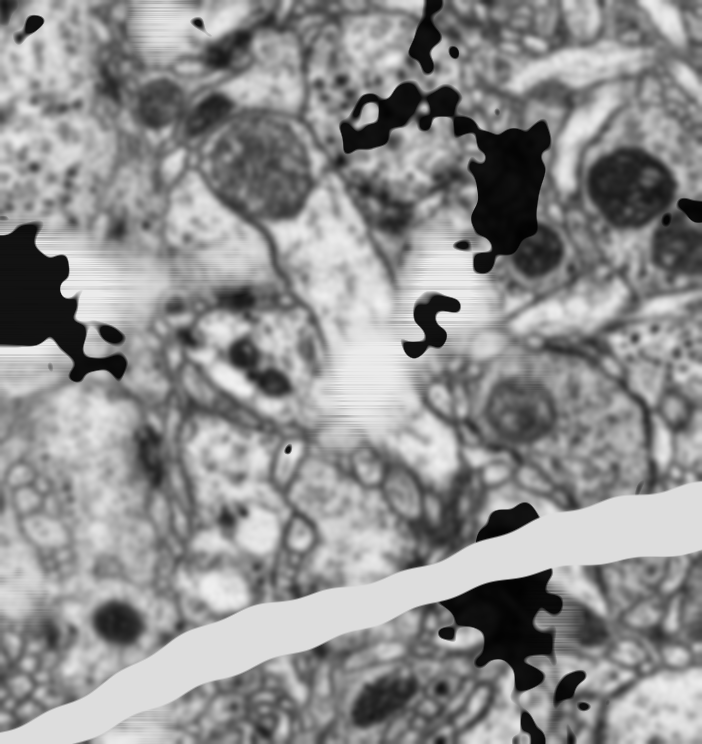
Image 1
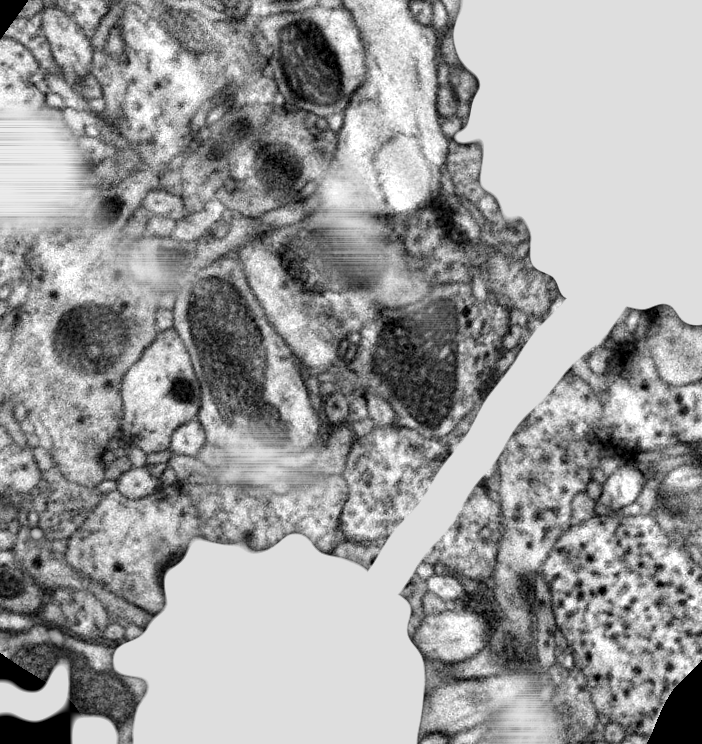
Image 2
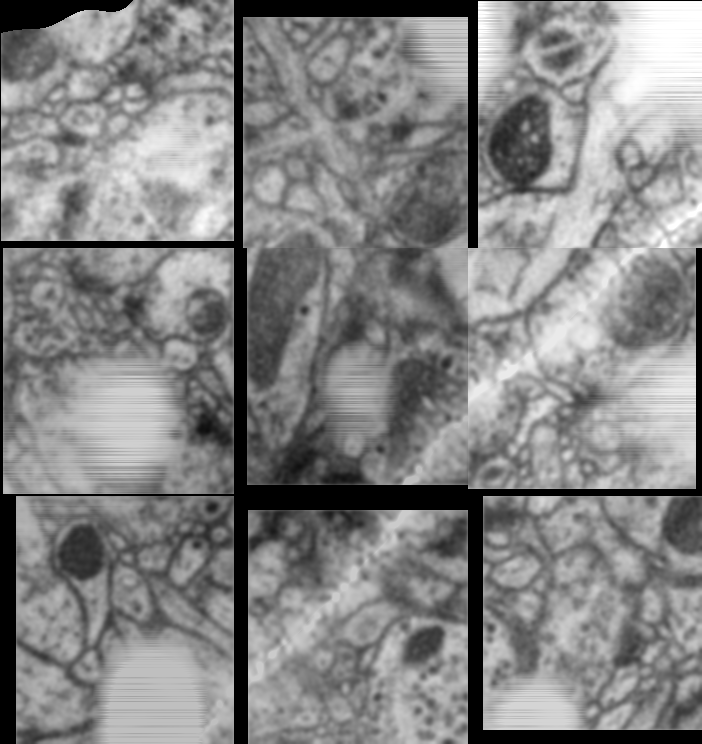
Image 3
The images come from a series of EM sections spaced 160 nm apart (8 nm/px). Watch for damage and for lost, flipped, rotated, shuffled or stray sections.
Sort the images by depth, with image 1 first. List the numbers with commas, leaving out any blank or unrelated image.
1, 3, 2

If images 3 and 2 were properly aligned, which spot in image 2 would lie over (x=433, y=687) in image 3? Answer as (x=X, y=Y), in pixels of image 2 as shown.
(x=612, y=594)

